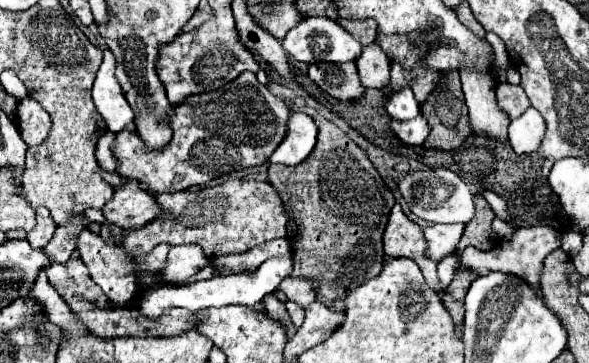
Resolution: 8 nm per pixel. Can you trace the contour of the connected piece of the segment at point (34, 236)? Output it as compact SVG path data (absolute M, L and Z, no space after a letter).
M37 208L37 226L27 234L27 240L33 248L45 248L45 244L53 238L57 224L53 222L47 208Z

